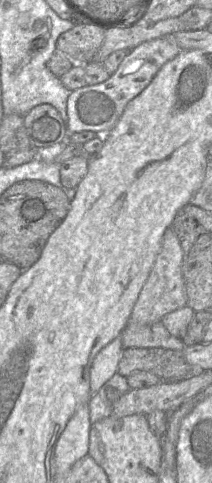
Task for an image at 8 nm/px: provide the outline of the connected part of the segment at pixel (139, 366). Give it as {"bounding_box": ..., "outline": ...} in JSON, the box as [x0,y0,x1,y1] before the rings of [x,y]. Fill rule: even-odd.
{"bounding_box":[118,348,193,382],"outline":[[[125,348],[119,362],[118,372],[124,376],[138,372],[150,371],[160,378],[160,381],[175,382],[193,375],[193,367],[185,359],[182,350],[164,348]]]}

